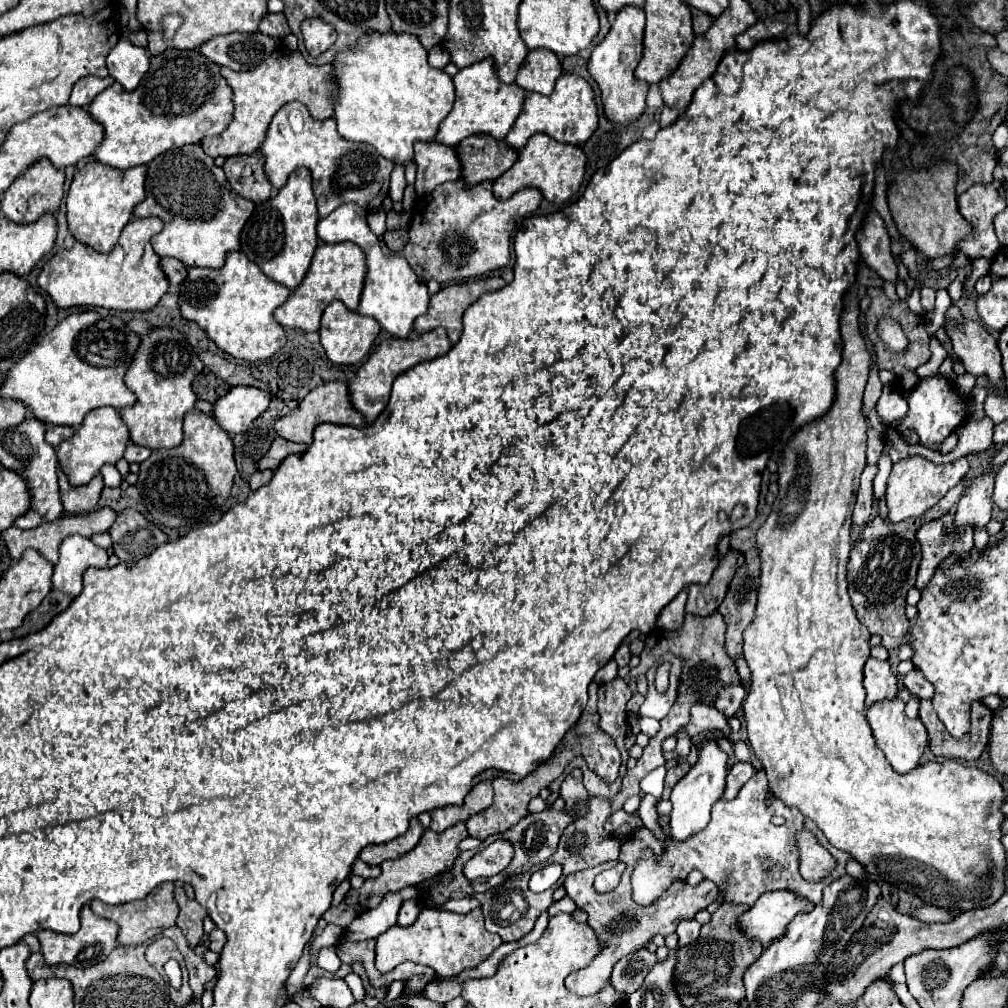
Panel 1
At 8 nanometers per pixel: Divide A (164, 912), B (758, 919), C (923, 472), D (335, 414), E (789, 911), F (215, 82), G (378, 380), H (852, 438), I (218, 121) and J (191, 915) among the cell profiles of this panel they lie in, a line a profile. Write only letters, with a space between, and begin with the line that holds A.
A
B E
C
D
F I
G
H
J

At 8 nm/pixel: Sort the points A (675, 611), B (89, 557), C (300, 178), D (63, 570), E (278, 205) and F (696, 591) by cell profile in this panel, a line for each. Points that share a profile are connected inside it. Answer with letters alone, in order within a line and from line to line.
A
B D
C E
F

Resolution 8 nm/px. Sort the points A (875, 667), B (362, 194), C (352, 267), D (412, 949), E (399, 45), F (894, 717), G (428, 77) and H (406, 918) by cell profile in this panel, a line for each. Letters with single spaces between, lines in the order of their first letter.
A
B
C
D
E G
F
H

